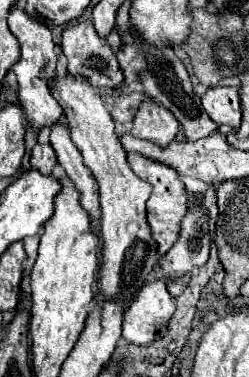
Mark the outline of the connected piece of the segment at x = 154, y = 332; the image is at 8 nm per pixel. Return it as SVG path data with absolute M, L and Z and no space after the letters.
M166 282L146 284L136 302L126 310L122 324L122 338L146 346L166 334L168 320L174 314L174 300L168 294Z

